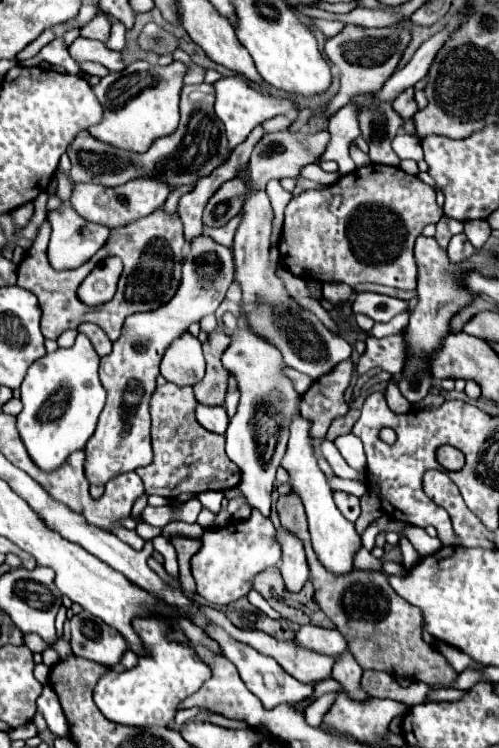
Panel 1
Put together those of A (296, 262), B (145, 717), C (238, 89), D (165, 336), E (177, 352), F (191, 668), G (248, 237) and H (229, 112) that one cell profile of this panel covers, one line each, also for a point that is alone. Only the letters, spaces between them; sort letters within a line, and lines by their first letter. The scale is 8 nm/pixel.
A
B F
C H
D
E
G

